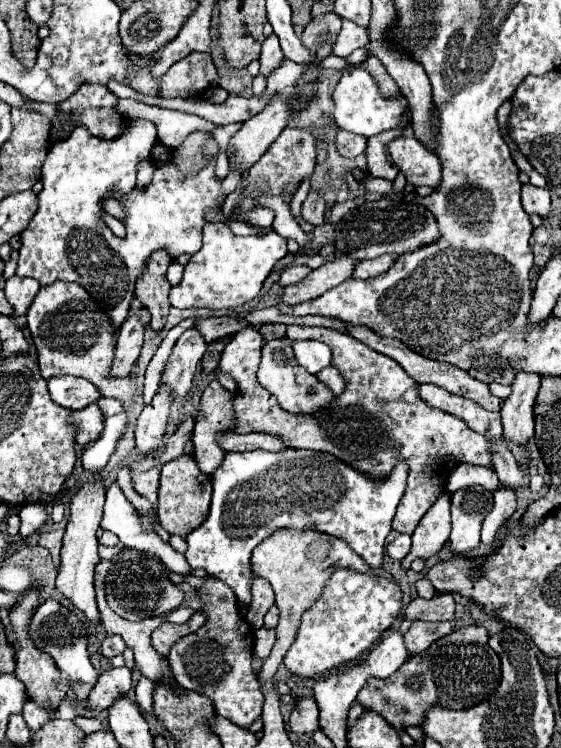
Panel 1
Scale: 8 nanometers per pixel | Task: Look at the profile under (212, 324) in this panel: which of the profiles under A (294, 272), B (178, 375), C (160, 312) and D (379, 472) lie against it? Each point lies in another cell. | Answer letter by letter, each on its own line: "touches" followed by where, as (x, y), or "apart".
A: apart
B: touches (201, 334)
C: apart
D: touches (240, 330)

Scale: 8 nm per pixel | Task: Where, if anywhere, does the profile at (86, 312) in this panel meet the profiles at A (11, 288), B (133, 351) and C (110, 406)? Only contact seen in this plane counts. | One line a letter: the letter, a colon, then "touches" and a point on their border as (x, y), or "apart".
A: touches (32, 302)
B: touches (113, 359)
C: touches (115, 398)

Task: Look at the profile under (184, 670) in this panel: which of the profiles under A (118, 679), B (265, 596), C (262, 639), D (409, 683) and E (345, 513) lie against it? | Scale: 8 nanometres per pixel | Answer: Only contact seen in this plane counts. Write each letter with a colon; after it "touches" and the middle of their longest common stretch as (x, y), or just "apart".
A: apart
B: touches (249, 624)
C: touches (254, 642)
D: apart
E: touches (224, 583)

